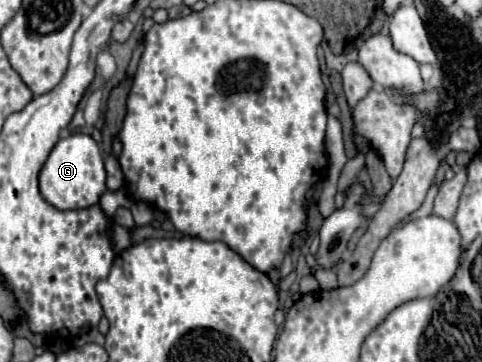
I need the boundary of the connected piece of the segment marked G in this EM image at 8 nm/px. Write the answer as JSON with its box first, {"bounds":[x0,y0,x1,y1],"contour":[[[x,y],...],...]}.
{"bounds":[39,133,107,209],"contour":[[[73,133],[59,139],[41,169],[39,189],[41,195],[57,209],[87,209],[97,205],[101,195],[107,191],[107,171],[95,139],[85,133]]]}

